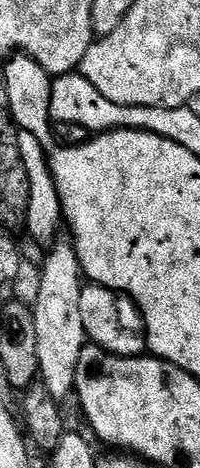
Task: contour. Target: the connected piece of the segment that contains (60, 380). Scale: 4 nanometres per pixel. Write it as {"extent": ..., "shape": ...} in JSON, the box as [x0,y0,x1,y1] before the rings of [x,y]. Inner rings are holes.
{"extent":[32,241,88,401],"shape":[[[63,241],[49,248],[40,272],[42,280],[38,283],[38,296],[32,302],[42,370],[40,381],[54,399],[64,401],[69,395],[71,398],[75,394],[82,351],[88,346],[84,320],[80,317],[80,293],[84,286],[84,276],[78,254],[69,242]]]}

